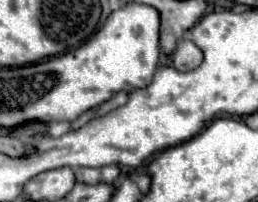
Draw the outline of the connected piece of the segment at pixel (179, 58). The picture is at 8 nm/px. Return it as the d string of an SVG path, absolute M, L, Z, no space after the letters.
M183 39L173 53L173 67L179 69L181 73L199 67L201 61L203 61L203 53L191 39Z

